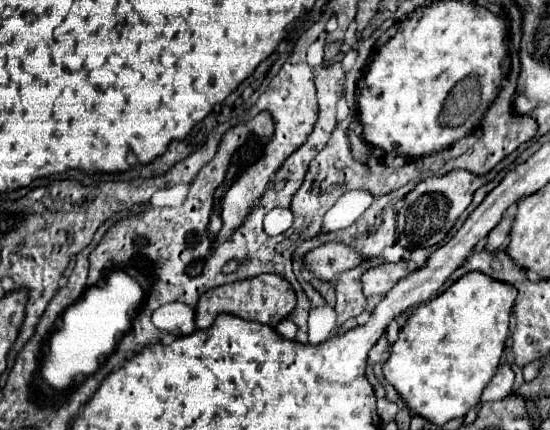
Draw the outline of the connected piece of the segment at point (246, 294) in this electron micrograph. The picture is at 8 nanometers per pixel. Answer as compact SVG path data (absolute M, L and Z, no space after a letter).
M261 274L251 280L237 280L225 286L217 286L201 296L201 300L195 306L195 326L197 330L205 330L213 324L213 320L219 314L233 314L243 320L255 320L261 324L267 324L275 328L281 320L289 316L289 312L295 308L295 292L291 284L279 276L279 274Z

